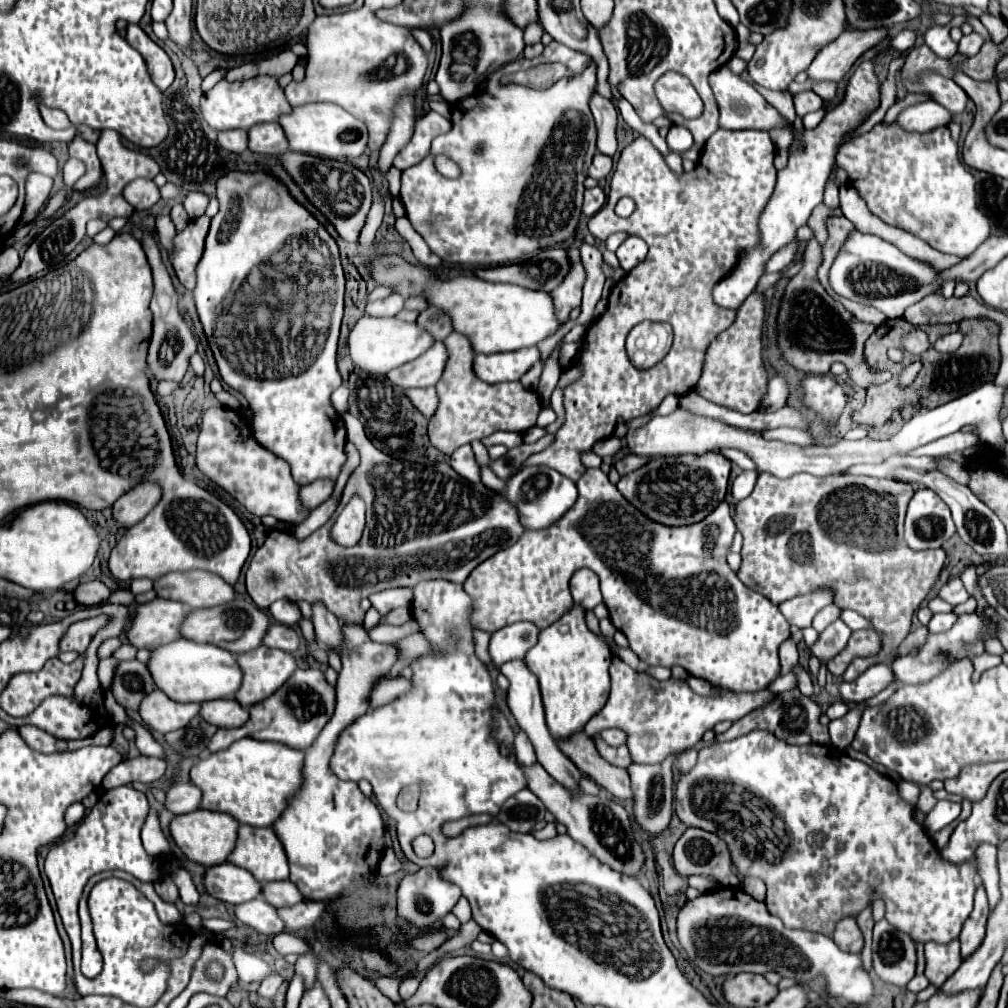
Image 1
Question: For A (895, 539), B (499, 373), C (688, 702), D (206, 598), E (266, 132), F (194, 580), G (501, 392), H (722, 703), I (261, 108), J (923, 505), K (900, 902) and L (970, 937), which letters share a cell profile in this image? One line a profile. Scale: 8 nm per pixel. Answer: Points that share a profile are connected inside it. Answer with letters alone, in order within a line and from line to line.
A
B
C H
D F
E
G
I
J
K
L

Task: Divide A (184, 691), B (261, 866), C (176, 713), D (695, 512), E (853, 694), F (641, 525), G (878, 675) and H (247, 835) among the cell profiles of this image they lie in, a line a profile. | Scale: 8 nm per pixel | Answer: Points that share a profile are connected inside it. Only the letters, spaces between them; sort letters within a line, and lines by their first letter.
A
B H
C
D
E G
F

